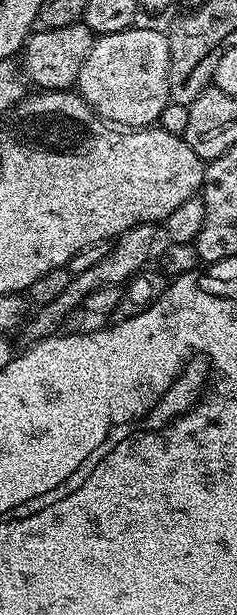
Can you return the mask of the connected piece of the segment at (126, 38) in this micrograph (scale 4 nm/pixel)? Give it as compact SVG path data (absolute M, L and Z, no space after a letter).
M134 25L123 29L123 33L99 35L94 38L91 53L87 53L87 61L83 61L83 69L79 69L76 92L87 101L99 118L110 125L121 129L151 127L160 120L165 106L170 103L169 97L169 36L164 30L156 31L153 27Z

